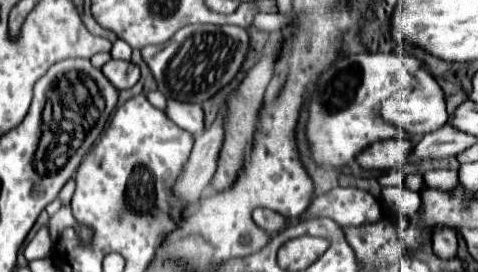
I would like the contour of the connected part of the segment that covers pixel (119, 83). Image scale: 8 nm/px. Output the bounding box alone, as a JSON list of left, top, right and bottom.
[101,59,139,91]

